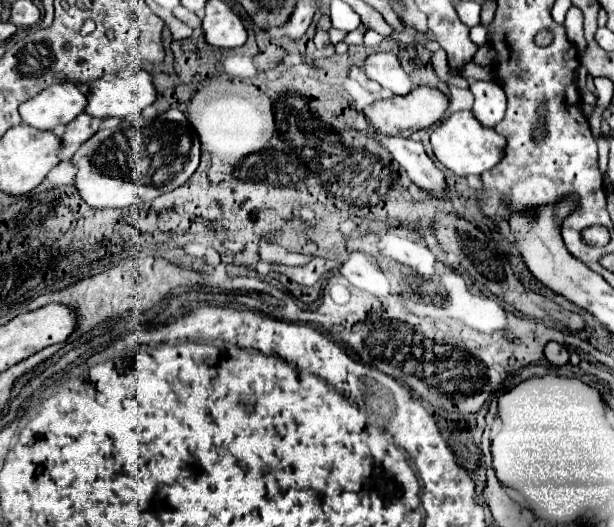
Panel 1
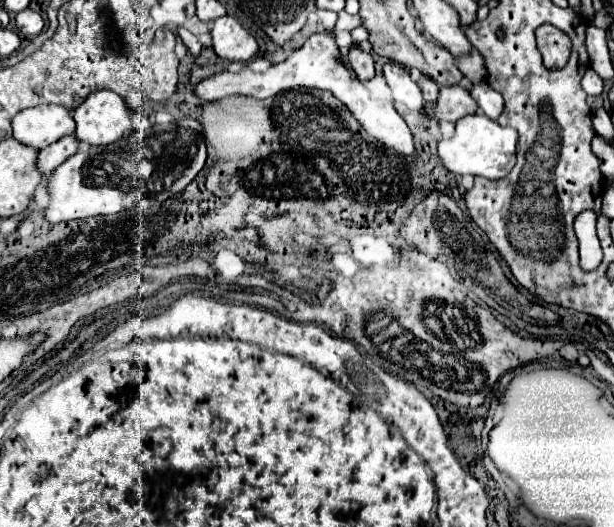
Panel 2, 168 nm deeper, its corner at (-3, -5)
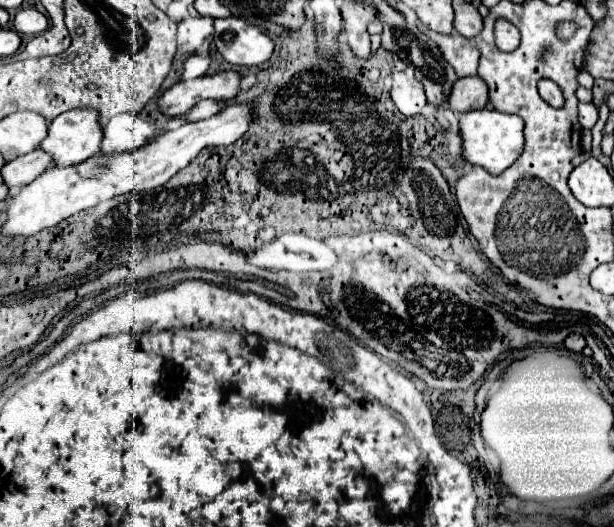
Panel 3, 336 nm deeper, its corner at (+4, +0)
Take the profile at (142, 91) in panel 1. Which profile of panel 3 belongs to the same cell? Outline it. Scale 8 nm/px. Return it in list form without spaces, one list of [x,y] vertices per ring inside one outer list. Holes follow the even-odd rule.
[[[78,108],[68,110],[52,120],[52,124],[48,126],[48,136],[38,144],[38,150],[46,152],[52,158],[50,166],[74,166],[94,156],[100,148],[100,142],[102,142],[102,128],[98,124],[96,112]]]

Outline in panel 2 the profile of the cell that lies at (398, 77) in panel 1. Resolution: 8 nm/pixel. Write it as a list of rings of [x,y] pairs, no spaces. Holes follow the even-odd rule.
[[[387,61],[383,65],[383,77],[387,79],[389,89],[393,91],[395,99],[401,99],[401,103],[405,107],[409,107],[411,111],[419,111],[423,109],[423,97],[421,97],[421,89],[419,85],[411,79],[409,71],[403,69],[399,63],[395,61]]]

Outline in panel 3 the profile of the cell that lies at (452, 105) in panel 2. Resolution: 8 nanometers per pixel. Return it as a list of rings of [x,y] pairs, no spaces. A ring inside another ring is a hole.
[[[480,76],[460,78],[450,96],[450,108],[456,112],[470,112],[488,104],[488,86]]]

